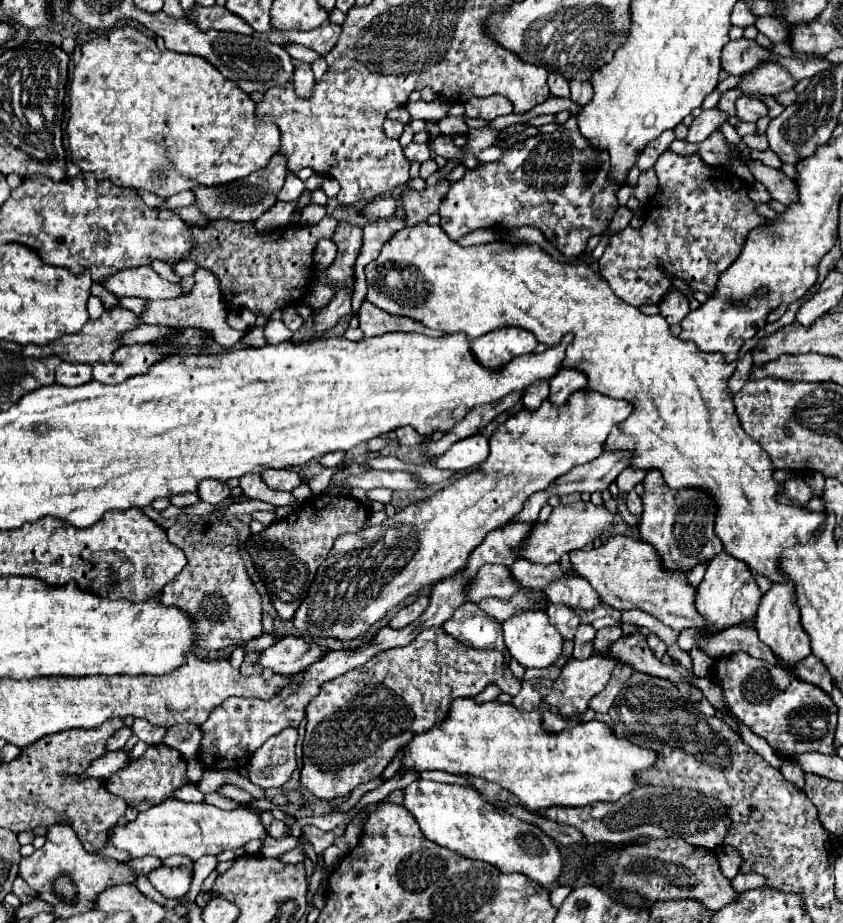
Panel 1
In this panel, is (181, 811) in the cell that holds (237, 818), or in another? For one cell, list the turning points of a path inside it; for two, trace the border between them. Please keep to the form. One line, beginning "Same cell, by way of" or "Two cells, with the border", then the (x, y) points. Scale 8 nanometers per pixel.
Same cell, by way of (209, 810)

